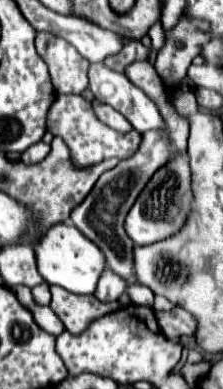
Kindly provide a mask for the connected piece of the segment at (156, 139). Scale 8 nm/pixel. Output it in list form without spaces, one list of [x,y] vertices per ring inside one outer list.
[[[146,60],[142,62],[132,62],[126,66],[126,76],[130,78],[130,82],[138,84],[138,88],[142,88],[146,94],[154,96],[160,104],[160,112],[166,120],[166,130],[158,130],[158,132],[146,132],[142,134],[142,148],[138,148],[136,156],[130,160],[122,160],[116,168],[104,172],[100,176],[100,180],[96,182],[96,186],[92,188],[92,192],[86,196],[86,200],[76,206],[70,214],[72,224],[88,238],[92,240],[106,256],[106,264],[120,276],[124,278],[128,284],[136,284],[136,274],[134,274],[134,242],[128,238],[126,230],[124,230],[124,220],[126,214],[130,212],[132,204],[136,202],[140,190],[146,186],[146,182],[150,180],[150,176],[164,164],[162,160],[170,158],[170,152],[184,152],[186,150],[186,140],[188,140],[188,124],[186,120],[182,120],[182,116],[174,114],[174,110],[170,108],[170,94],[166,92],[162,80],[158,78],[154,66]]]

